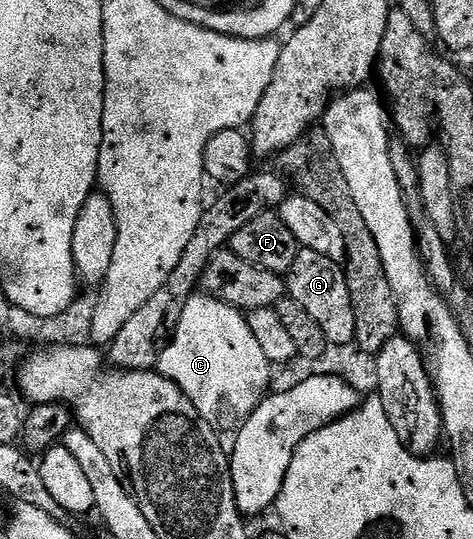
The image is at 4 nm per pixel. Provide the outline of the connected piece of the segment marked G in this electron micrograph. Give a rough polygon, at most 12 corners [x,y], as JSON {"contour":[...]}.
{"contour":[[302,249],[286,276],[332,347],[356,342],[350,285],[339,262]]}

